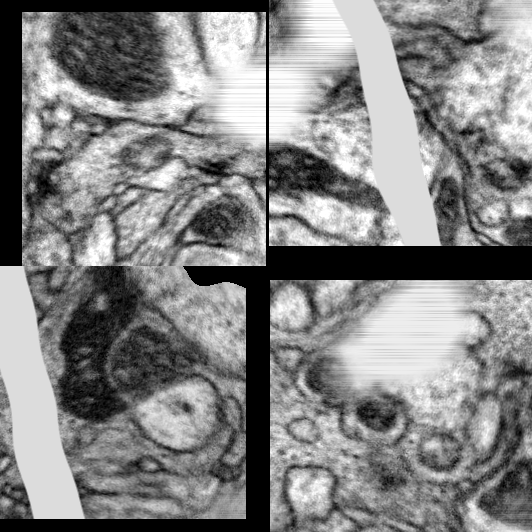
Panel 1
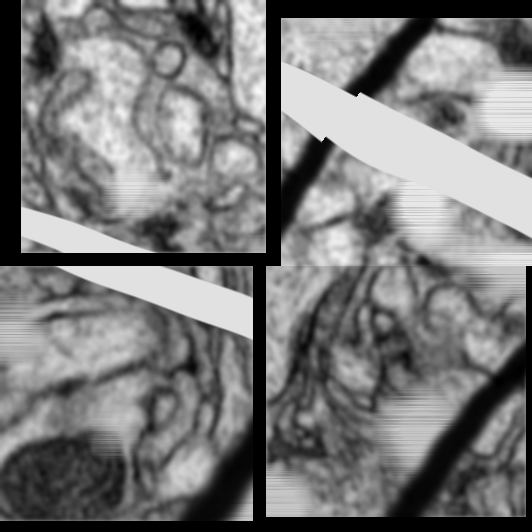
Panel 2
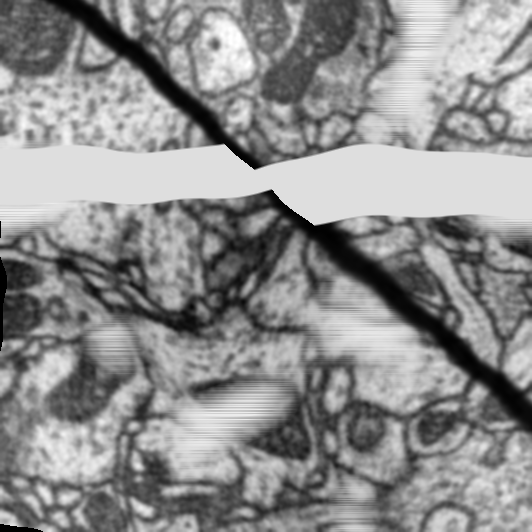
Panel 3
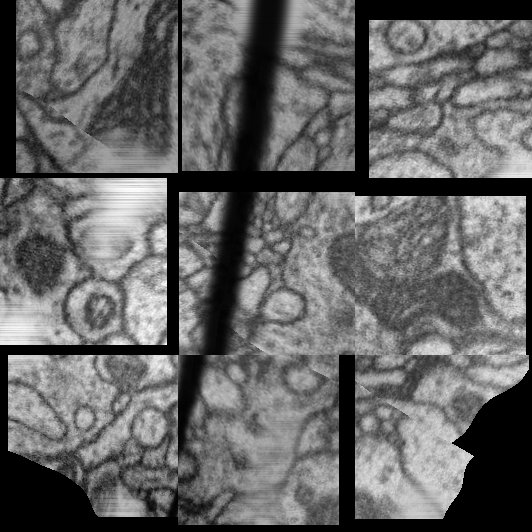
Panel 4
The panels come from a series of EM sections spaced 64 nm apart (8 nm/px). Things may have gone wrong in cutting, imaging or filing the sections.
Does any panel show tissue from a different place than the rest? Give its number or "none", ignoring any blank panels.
none

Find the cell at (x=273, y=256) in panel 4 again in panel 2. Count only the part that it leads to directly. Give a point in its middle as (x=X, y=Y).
(x=230, y=227)

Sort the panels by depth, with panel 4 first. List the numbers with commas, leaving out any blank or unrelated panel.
4, 1, 3, 2

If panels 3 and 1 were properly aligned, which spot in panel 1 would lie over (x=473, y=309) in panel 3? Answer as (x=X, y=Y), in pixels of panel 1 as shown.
(x=159, y=237)

